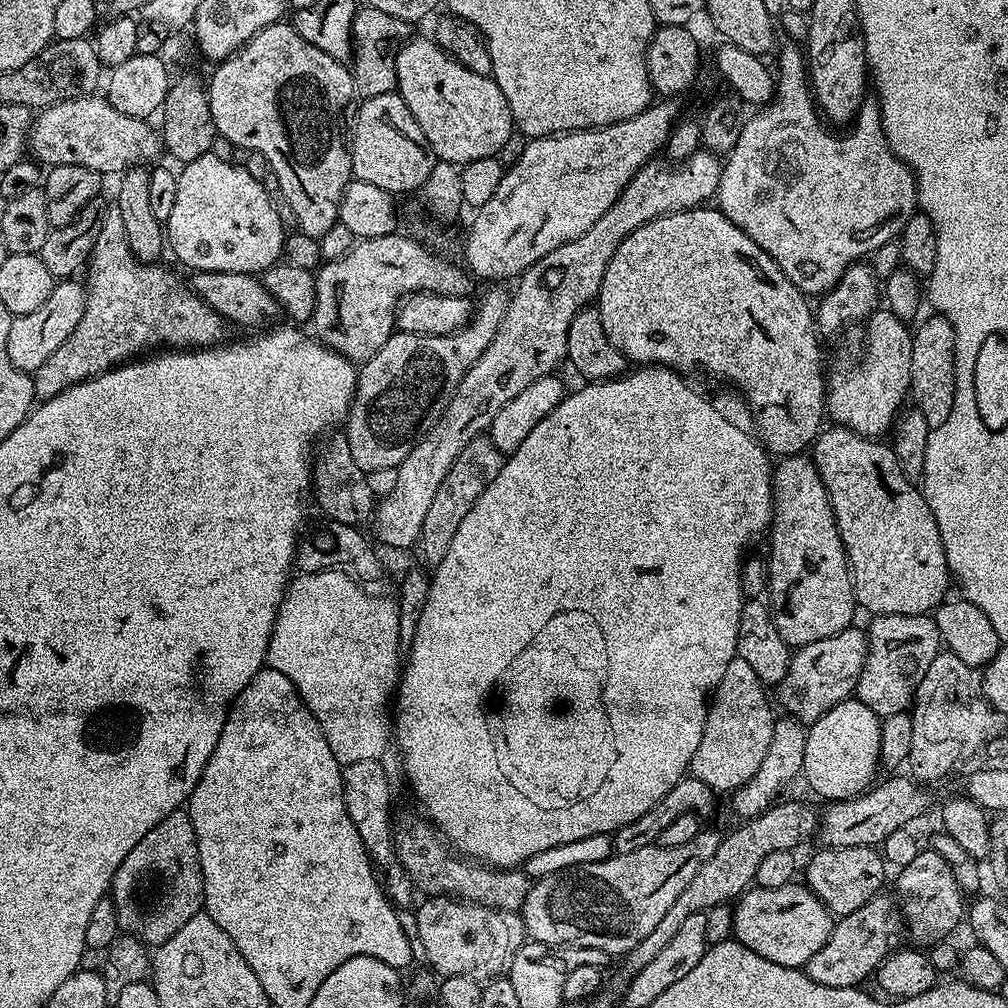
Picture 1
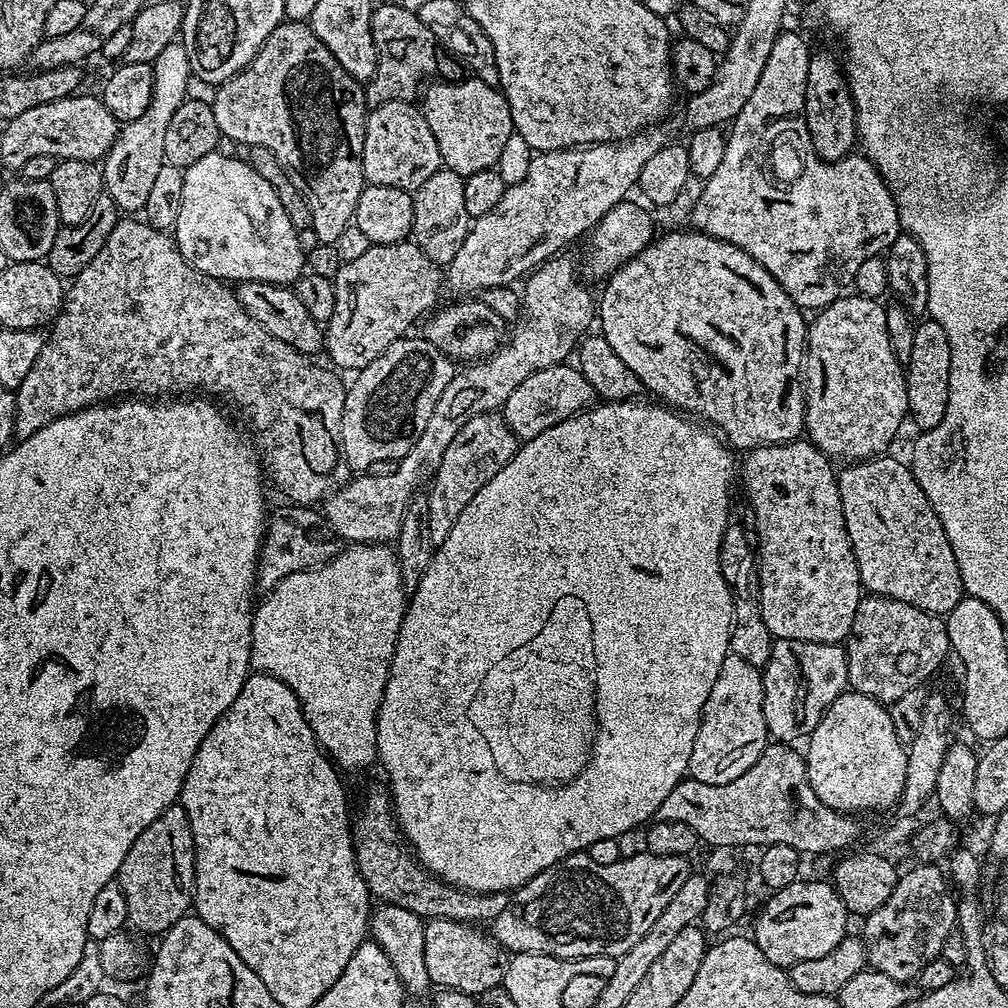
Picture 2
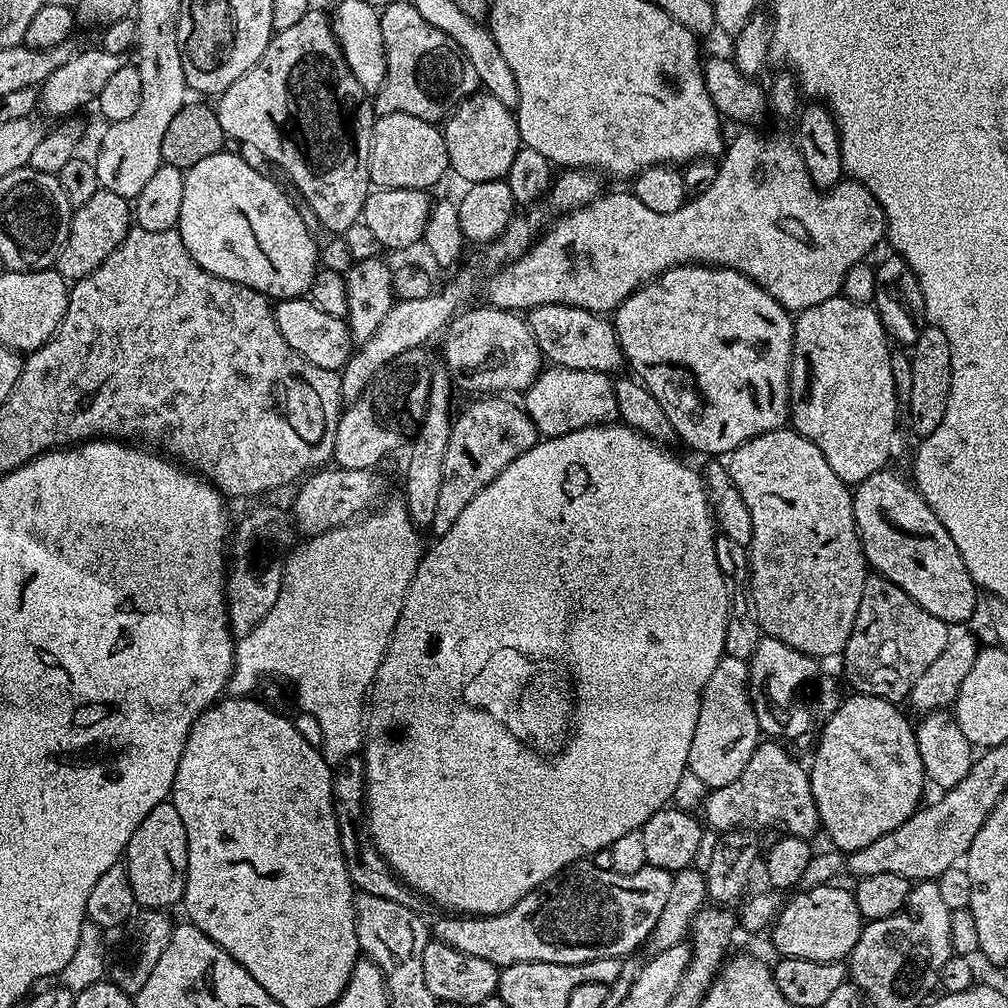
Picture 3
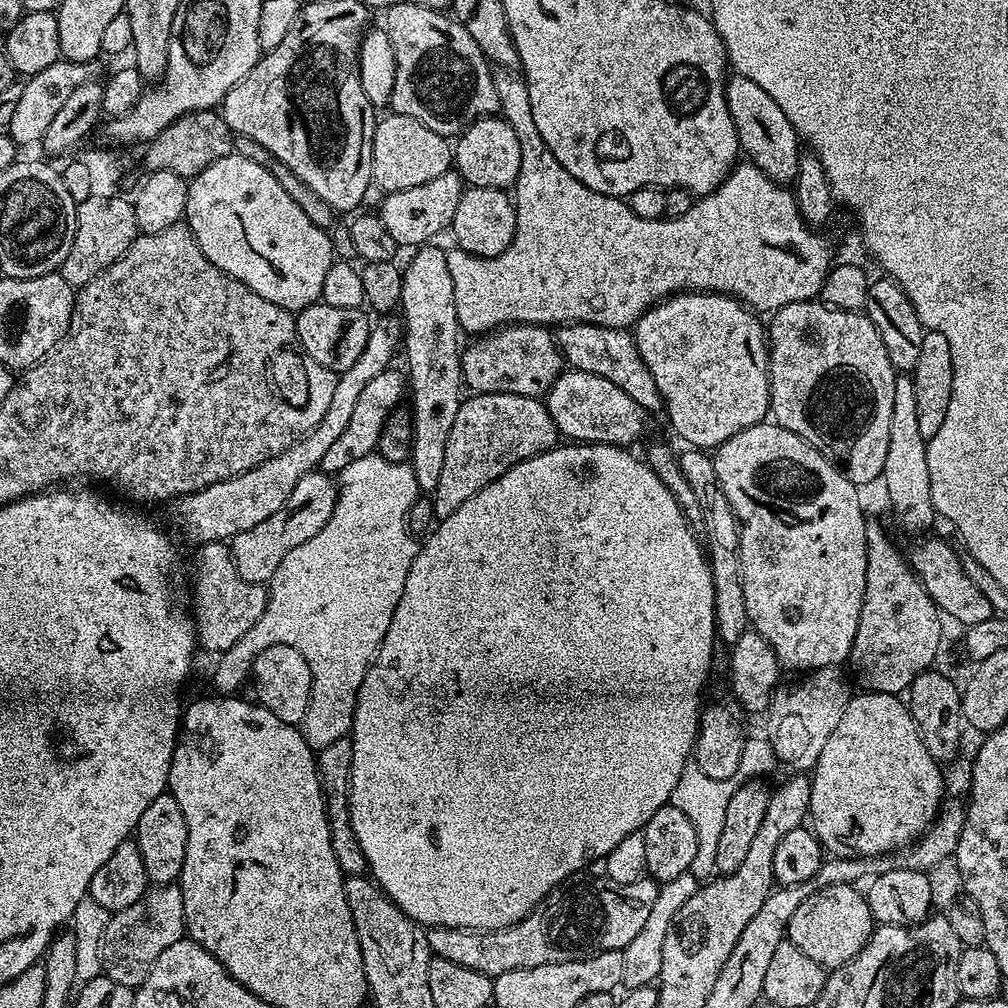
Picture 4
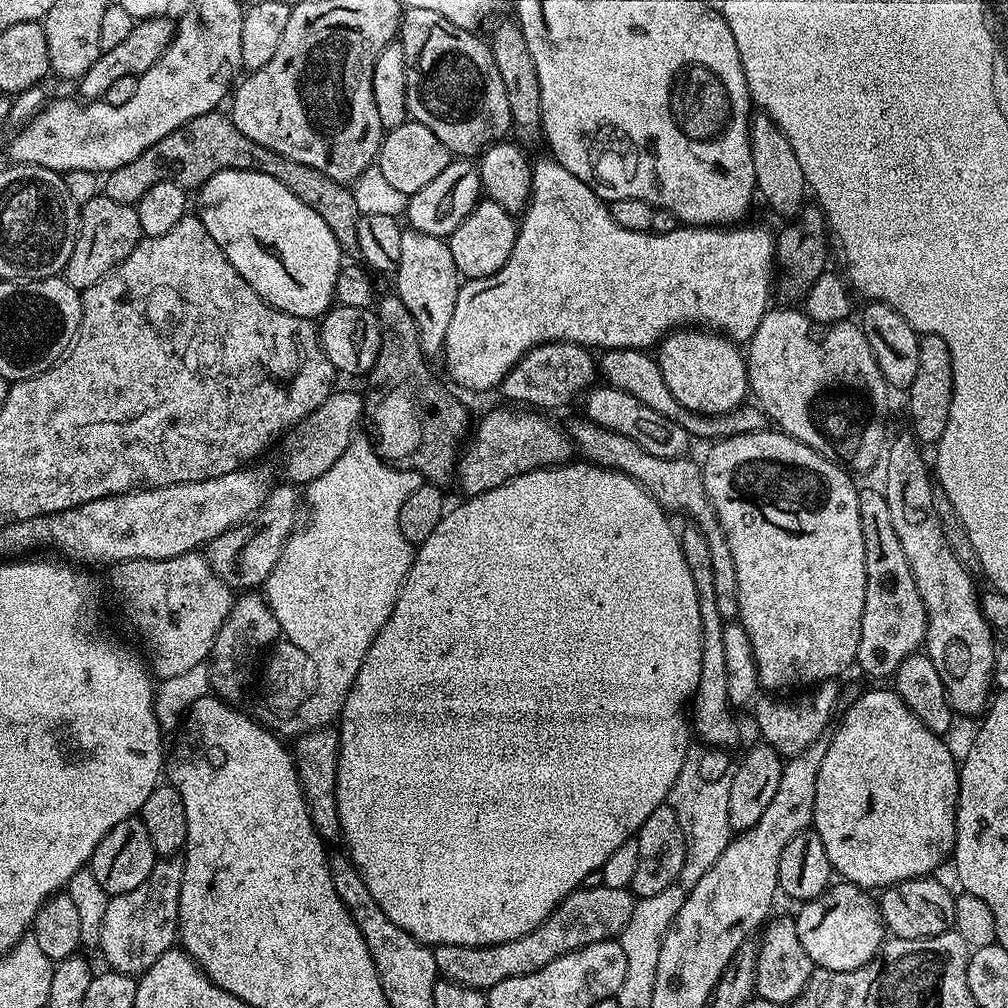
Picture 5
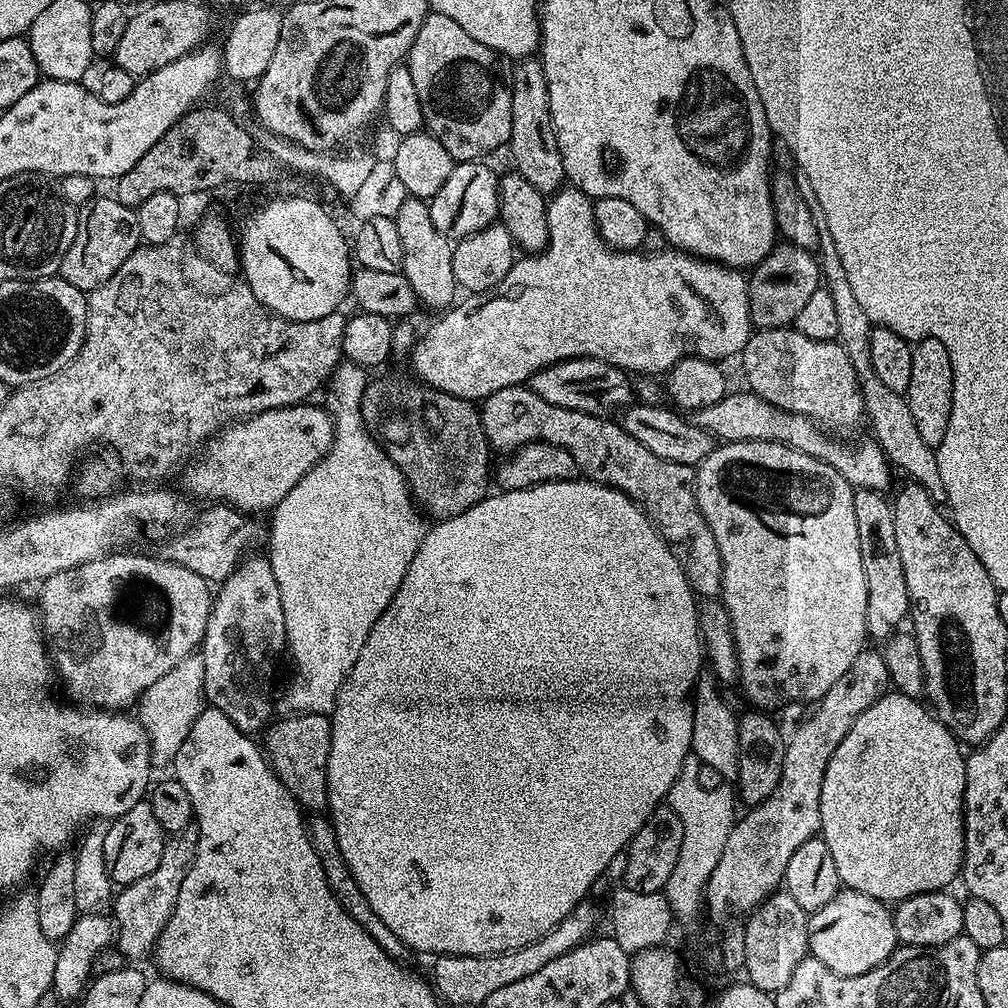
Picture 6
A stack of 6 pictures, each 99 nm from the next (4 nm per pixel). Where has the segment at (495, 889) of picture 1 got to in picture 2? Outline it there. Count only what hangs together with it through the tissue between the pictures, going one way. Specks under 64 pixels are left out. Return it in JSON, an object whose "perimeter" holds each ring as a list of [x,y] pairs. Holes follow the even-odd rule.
{"perimeter":[[[387,783],[368,784],[360,792],[360,805],[355,805],[352,822],[352,845],[358,870],[362,874],[362,882],[366,882],[369,897],[381,904],[402,906],[402,910],[410,910],[410,914],[418,914],[421,920],[453,920],[463,924],[477,926],[491,925],[492,921],[506,910],[510,896],[506,892],[468,892],[465,888],[456,888],[446,881],[433,876],[419,860],[416,859],[411,847],[404,839],[396,814],[392,811],[392,793],[388,791]]]}

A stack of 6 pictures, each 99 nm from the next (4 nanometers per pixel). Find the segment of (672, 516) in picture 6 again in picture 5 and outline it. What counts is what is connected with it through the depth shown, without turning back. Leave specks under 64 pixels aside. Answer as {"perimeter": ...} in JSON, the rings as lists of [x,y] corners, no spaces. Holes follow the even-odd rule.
{"perimeter":[[[587,418],[579,419],[573,422],[572,428],[570,427],[570,435],[573,445],[578,449],[579,455],[580,452],[584,455],[581,457],[585,461],[595,464],[598,468],[610,468],[613,472],[620,472],[624,476],[629,476],[631,480],[641,484],[669,513],[685,512],[688,518],[699,524],[702,534],[706,534],[706,542],[710,545],[710,559],[714,562],[714,595],[718,602],[718,610],[726,622],[735,621],[740,615],[738,610],[738,574],[734,574],[734,558],[730,558],[730,546],[726,546],[726,534],[722,530],[722,526],[718,522],[718,514],[706,494],[701,465],[697,461],[695,464],[694,461],[688,460],[687,455],[675,456],[674,458],[658,458],[654,454],[642,450],[642,446],[638,446],[638,442],[634,442],[622,434],[614,434]]]}

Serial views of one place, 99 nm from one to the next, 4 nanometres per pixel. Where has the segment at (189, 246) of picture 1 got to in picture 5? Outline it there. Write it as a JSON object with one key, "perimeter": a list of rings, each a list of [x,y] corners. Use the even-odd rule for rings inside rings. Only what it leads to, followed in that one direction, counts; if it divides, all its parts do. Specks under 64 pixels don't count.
{"perimeter":[[[227,168],[214,178],[210,178],[198,189],[200,209],[198,215],[202,226],[210,230],[210,238],[222,246],[222,254],[250,282],[252,289],[262,297],[267,304],[272,304],[278,310],[295,316],[309,318],[323,317],[329,308],[333,307],[336,295],[336,283],[342,267],[342,253],[338,242],[334,238],[334,230],[306,206],[278,178],[272,176],[271,171],[247,168]]]}

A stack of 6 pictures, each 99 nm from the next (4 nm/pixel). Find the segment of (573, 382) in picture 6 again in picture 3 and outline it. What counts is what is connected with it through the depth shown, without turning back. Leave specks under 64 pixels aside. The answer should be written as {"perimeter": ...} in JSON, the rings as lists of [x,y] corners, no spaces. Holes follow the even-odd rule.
{"perimeter":[[[469,307],[452,317],[442,333],[444,364],[453,385],[472,394],[523,393],[545,367],[546,358],[534,342],[534,334],[523,315],[506,308]]]}

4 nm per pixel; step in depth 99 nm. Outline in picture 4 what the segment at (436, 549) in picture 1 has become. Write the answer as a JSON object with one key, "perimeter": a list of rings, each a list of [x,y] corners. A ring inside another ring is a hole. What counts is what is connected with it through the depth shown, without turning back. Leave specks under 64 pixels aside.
{"perimeter":[[[477,392],[469,397],[461,403],[454,426],[450,429],[450,438],[446,438],[442,474],[431,497],[432,508],[440,518],[454,514],[454,510],[472,500],[478,490],[502,478],[506,470],[549,452],[562,440],[543,399],[501,392]]]}

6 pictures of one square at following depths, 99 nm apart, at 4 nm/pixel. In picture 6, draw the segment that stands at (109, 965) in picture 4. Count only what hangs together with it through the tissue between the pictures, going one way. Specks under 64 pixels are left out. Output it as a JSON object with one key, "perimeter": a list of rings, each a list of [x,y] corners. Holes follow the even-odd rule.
{"perimeter":[[[194,826],[171,833],[164,841],[162,862],[158,862],[155,870],[146,874],[146,878],[138,878],[138,882],[121,887],[115,893],[110,904],[110,912],[114,917],[114,944],[129,961],[140,962],[136,960],[155,949],[156,939],[162,934],[166,922],[170,922],[170,914],[176,908],[178,890],[182,890],[182,882],[196,857],[199,837],[200,831]]]}

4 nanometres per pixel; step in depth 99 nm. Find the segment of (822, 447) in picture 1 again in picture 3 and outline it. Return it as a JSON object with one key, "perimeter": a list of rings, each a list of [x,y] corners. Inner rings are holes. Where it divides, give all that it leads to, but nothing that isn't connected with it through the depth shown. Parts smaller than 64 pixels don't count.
{"perimeter":[[[892,470],[870,474],[863,482],[855,485],[852,492],[854,522],[864,547],[864,559],[869,569],[877,576],[884,576],[894,586],[906,590],[926,614],[934,614],[942,623],[964,626],[978,612],[978,589],[954,546],[954,538],[938,522],[934,510],[922,498],[911,483],[908,484]]]}

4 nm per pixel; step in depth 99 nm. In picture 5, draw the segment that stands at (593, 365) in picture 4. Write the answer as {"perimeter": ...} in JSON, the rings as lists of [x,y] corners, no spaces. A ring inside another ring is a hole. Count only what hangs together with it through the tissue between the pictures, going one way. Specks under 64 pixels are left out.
{"perimeter":[[[609,348],[601,351],[598,356],[598,372],[605,385],[626,390],[626,394],[631,394],[633,398],[638,398],[642,406],[650,406],[650,410],[655,410],[658,414],[663,414],[665,418],[670,418],[670,422],[678,422],[688,431],[689,437],[700,440],[715,441],[717,438],[725,436],[737,436],[747,432],[763,432],[766,428],[766,417],[759,407],[741,406],[735,408],[733,412],[727,412],[721,416],[703,416],[701,412],[686,410],[670,394],[670,386],[666,386],[666,378],[662,378],[662,370],[656,365],[655,359],[647,351],[638,348]]]}

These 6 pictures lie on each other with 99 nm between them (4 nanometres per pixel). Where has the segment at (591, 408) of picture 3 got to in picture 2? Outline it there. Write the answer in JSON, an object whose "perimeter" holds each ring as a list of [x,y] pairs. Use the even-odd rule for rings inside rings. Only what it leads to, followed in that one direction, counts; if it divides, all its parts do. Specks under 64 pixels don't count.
{"perimeter":[[[565,362],[546,370],[538,370],[538,374],[530,374],[530,378],[525,378],[510,393],[510,398],[506,398],[502,415],[506,426],[510,426],[510,430],[516,435],[517,441],[523,442],[538,438],[542,430],[550,430],[550,426],[558,426],[558,422],[566,422],[566,418],[577,416],[593,400],[594,393],[590,382],[586,382],[579,367]]]}

